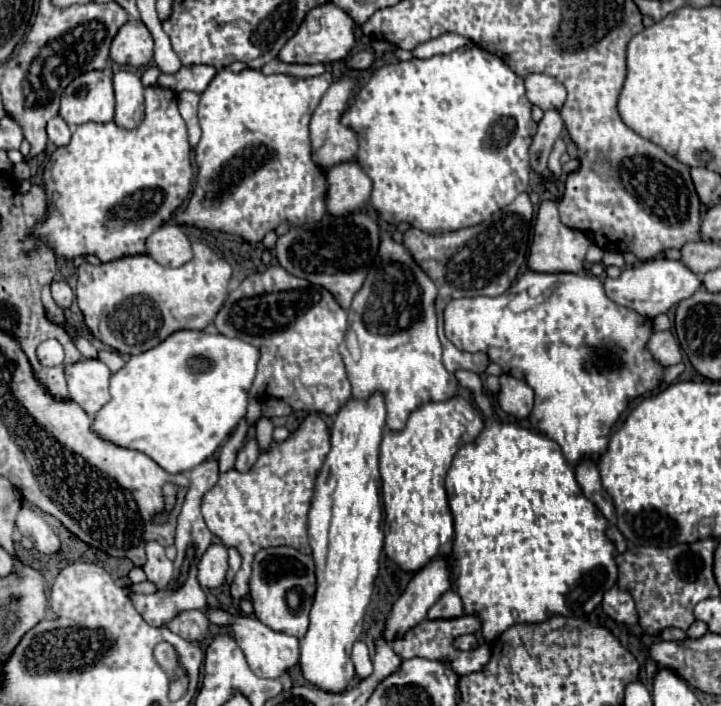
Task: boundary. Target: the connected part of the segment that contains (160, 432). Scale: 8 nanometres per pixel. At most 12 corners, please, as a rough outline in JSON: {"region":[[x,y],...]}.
{"region":[[179,330],[111,376],[93,420],[165,472],[215,456],[259,350]]}

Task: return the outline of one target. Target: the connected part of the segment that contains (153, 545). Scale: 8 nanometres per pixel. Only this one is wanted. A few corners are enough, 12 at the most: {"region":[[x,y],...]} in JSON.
{"region":[[159,542],[145,544],[143,570],[157,588],[167,586],[173,562]]}

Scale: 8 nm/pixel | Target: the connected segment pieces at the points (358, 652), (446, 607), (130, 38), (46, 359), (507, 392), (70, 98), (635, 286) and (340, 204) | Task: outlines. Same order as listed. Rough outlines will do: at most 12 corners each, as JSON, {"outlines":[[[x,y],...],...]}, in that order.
{"outlines":[[[363,642],[353,646],[351,660],[359,672],[369,668],[371,660]],[[453,590],[445,592],[427,612],[429,620],[463,616],[463,604]],[[127,22],[113,40],[111,60],[147,66],[153,36],[143,22]],[[55,340],[39,344],[37,356],[43,366],[61,364]],[[501,376],[499,406],[515,418],[533,410],[525,380]],[[109,70],[75,78],[61,96],[67,124],[111,122]],[[663,256],[605,278],[613,302],[651,318],[703,288]],[[357,160],[327,170],[327,210],[361,210],[371,178]]]}

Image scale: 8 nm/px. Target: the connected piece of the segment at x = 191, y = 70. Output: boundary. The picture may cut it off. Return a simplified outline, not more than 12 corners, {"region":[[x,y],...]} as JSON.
{"region":[[183,66],[179,90],[201,94],[215,76],[211,66]]}

